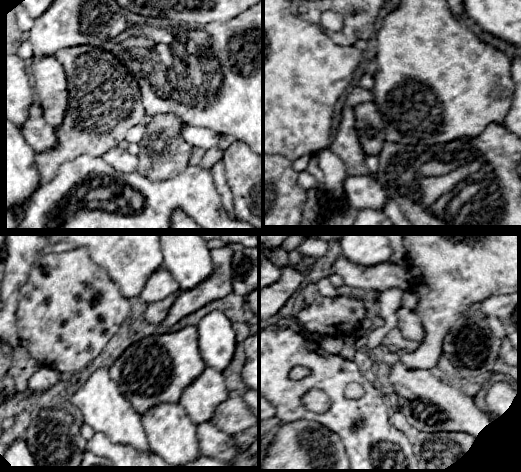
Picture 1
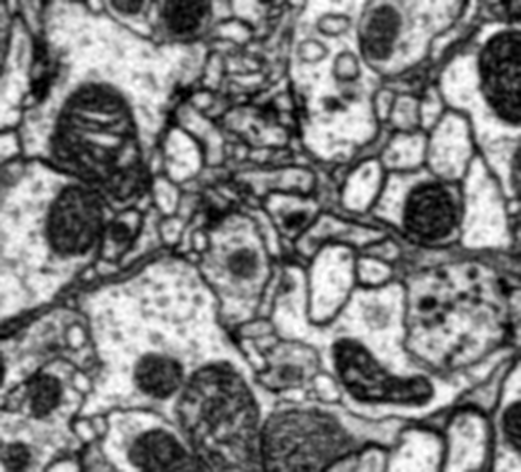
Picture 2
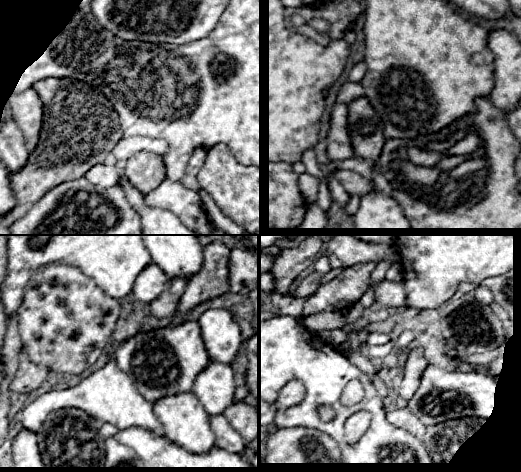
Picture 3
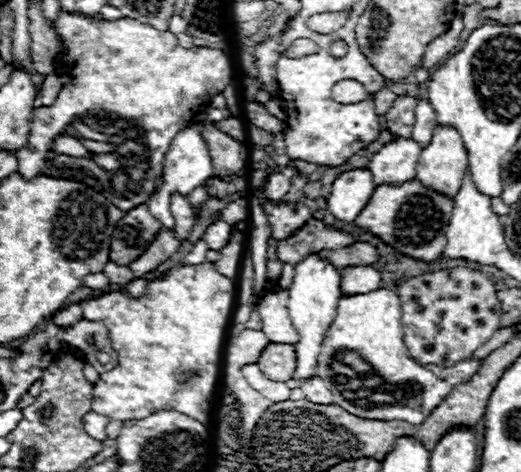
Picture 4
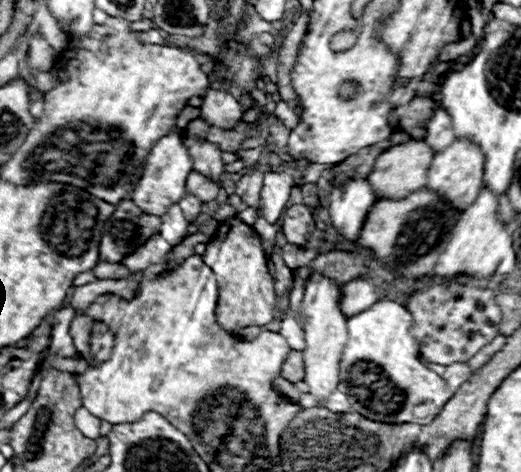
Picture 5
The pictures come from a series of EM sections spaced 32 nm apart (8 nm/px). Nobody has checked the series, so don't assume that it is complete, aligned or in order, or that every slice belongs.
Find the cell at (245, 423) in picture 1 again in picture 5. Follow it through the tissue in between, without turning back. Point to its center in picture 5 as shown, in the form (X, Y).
(413, 116)

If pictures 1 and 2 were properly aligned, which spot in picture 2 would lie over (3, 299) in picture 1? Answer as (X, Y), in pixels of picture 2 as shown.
(494, 368)

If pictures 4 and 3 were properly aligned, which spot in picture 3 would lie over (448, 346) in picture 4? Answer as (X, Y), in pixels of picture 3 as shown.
(42, 298)

